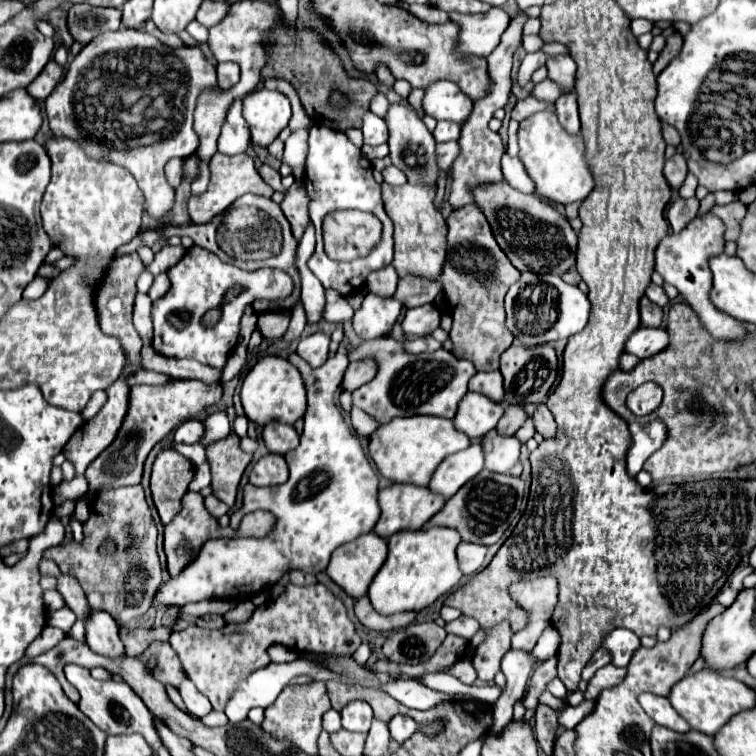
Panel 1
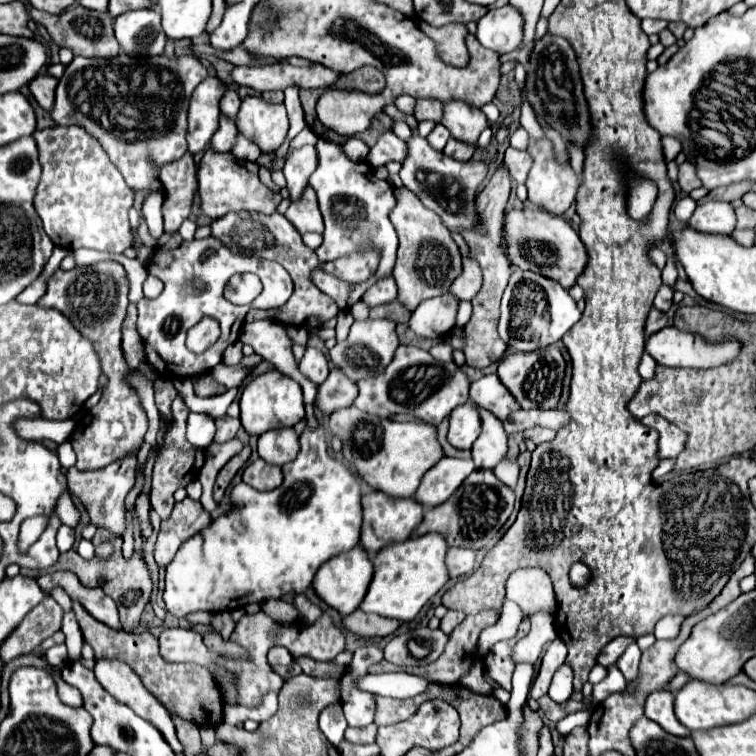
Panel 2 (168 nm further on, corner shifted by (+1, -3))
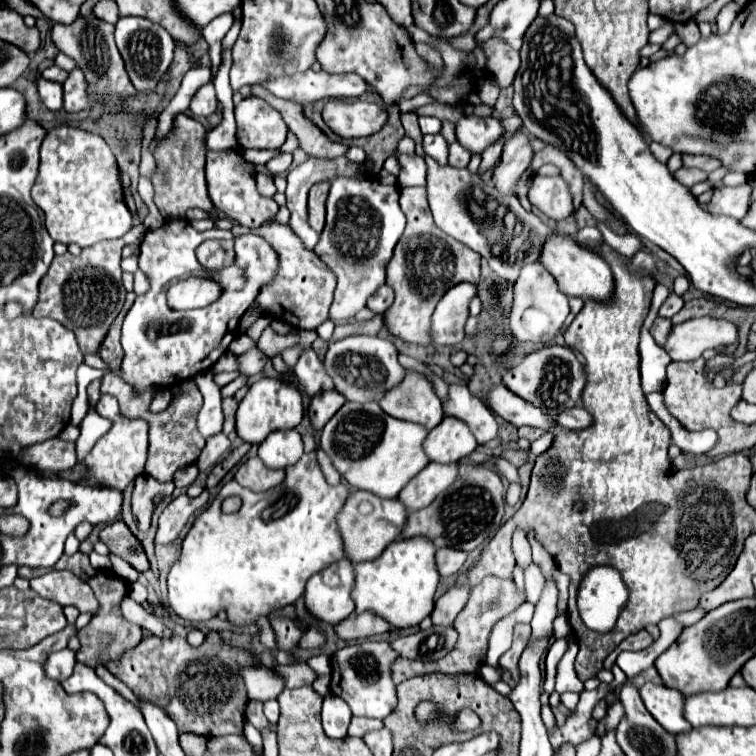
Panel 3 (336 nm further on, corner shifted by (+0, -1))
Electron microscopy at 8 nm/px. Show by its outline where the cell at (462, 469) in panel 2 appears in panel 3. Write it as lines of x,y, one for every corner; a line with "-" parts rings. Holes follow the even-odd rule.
428,463
400,493
400,501
408,505
410,511
428,507
440,493
444,493
458,475
458,463

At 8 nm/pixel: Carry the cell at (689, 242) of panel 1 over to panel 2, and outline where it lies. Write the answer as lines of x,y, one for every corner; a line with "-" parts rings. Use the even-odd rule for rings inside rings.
705,201
695,209
687,225
705,233
729,235
735,229
735,221
735,209
729,201

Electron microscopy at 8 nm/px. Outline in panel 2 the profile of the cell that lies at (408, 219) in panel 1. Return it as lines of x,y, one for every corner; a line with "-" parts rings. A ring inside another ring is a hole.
401,187
395,189
395,197
397,197
397,205
391,211
391,223
399,235
399,249
397,249
393,279
397,281
399,287
399,295
397,295
399,303
413,313
413,309
421,301
449,291
451,283
461,273
461,253
447,227
441,223
439,215
423,207
421,199
413,191

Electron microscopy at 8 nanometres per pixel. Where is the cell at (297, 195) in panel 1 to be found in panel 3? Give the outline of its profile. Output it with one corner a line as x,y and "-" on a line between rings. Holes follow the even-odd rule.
316,183
308,195
308,225
316,233
322,233
322,227
324,227
324,217
326,217
324,197
326,195
328,195
328,183

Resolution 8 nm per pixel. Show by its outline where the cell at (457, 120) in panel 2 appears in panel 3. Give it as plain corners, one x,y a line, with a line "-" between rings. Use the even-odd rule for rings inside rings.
462,115
456,123
456,139
472,153
482,153
492,141
502,135
502,123
494,117

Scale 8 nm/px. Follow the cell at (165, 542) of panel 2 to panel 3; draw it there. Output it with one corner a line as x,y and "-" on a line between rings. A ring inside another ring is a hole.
208,489
202,491
202,495
198,497
188,497
186,493
174,497
170,501
170,505
160,513
160,519
158,519
158,531
156,531
156,545
168,545
168,543
174,543
176,537
182,533
182,529
186,527
188,519
198,511
202,509
210,499
210,493

